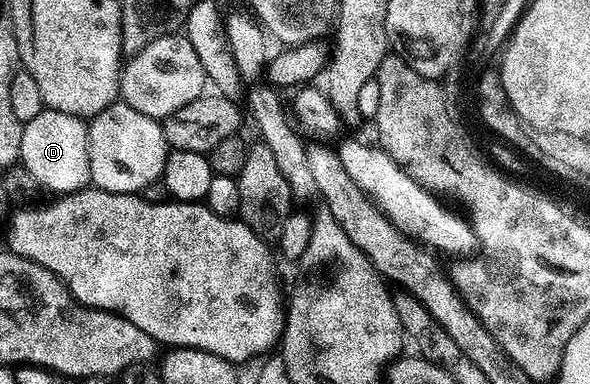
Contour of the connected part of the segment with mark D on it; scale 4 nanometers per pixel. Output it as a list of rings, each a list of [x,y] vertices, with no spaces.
[[[45,108],[34,119],[23,122],[19,164],[34,175],[34,179],[45,190],[53,189],[53,194],[67,195],[79,193],[89,188],[90,155],[88,154],[88,125],[74,115]]]

